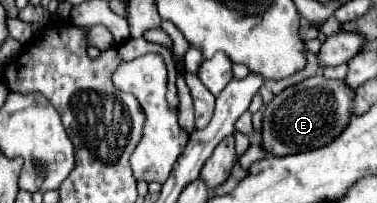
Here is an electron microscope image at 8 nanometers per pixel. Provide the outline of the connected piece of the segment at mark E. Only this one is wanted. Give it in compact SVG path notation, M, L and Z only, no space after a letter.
M321 72L277 94L263 110L263 146L273 156L307 152L337 138L353 116L353 88L343 80L329 80Z

